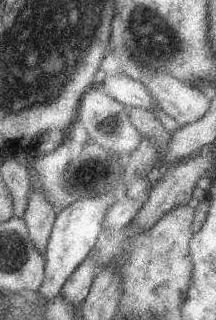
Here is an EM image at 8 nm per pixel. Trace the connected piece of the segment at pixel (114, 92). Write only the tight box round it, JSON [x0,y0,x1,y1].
[106,74,159,109]

